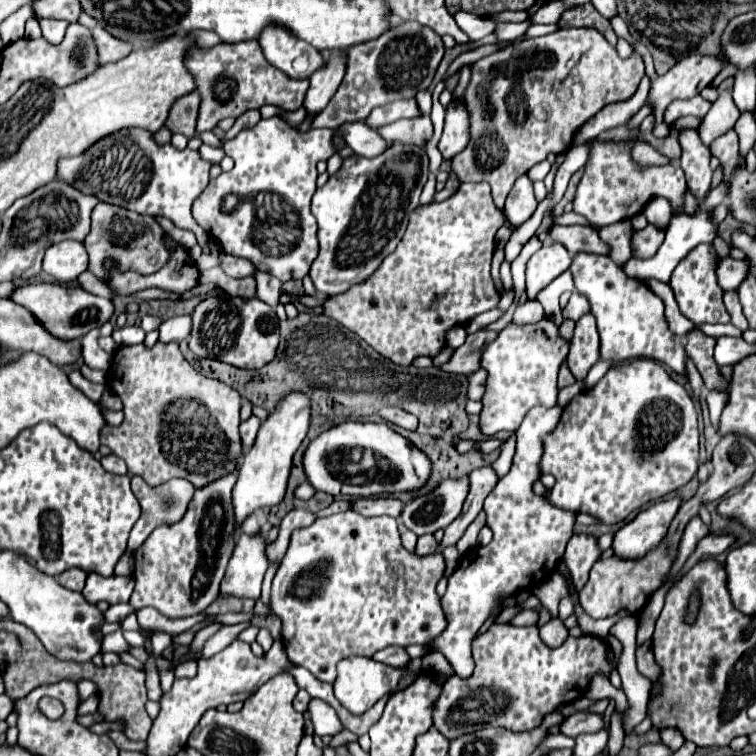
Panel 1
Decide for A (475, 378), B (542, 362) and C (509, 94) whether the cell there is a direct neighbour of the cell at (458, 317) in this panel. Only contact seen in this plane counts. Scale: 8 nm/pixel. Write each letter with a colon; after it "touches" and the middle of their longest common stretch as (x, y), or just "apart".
A: apart
B: apart
C: touches (490, 190)

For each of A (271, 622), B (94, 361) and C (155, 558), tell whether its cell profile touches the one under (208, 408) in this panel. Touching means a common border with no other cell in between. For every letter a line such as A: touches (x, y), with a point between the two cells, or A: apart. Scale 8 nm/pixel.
A: apart
B: touches (110, 363)
C: touches (217, 478)

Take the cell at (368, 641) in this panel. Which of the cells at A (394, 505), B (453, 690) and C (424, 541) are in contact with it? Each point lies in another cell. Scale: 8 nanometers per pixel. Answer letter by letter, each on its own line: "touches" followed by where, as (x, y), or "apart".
A: touches (373, 516)
B: apart
C: touches (424, 555)

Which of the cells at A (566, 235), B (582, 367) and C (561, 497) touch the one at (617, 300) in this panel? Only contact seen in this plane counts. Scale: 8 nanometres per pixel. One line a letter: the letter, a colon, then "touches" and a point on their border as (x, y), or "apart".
A: touches (591, 253)
B: touches (597, 331)
C: touches (646, 358)

